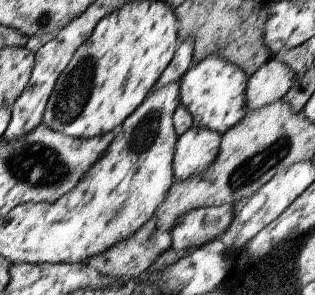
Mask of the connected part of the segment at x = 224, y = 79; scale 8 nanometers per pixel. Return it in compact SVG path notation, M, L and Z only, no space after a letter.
M217 55L207 56L193 68L189 68L181 79L180 100L191 113L195 126L203 127L220 135L231 130L247 114L247 81L249 76L232 62Z

